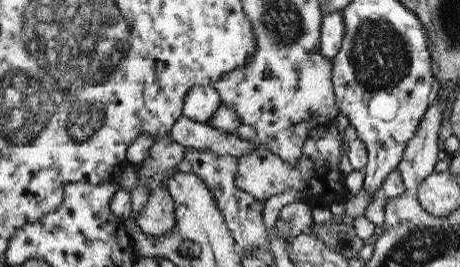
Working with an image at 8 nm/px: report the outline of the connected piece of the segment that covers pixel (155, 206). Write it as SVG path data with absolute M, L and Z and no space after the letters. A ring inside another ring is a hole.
M158 187L150 191L147 204L139 212L132 211L130 217L147 237L171 234L176 218L174 201L169 190Z

